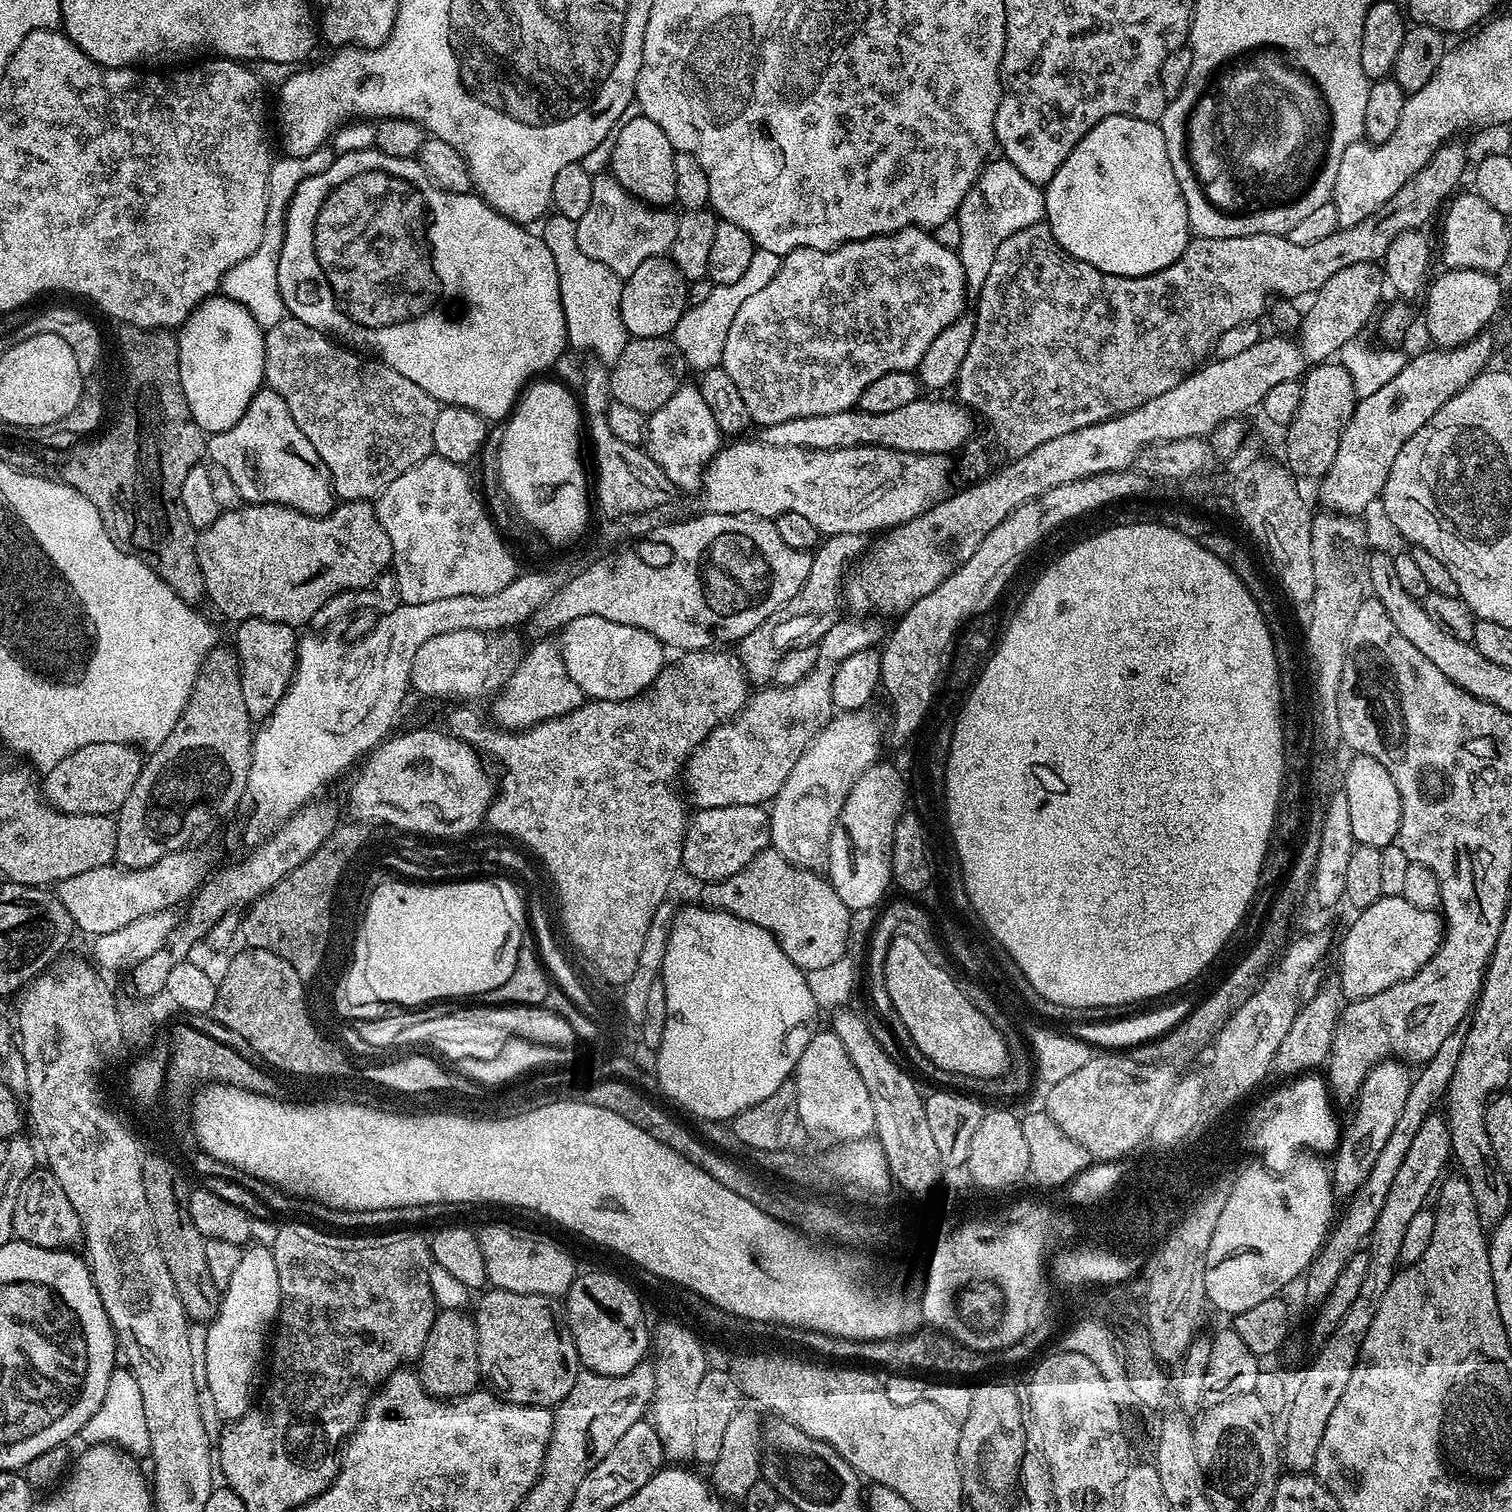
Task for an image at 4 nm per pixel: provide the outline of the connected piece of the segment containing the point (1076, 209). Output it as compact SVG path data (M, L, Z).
M1107 116L1091 128L1058 166L1058 174L1043 189L1044 215L1049 230L1069 256L1090 262L1106 274L1145 276L1169 268L1186 250L1190 239L1186 202L1166 154L1159 123L1133 116Z

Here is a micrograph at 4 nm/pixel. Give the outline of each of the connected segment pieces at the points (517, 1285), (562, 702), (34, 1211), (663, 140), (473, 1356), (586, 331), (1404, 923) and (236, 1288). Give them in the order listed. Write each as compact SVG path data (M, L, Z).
M488 1224L479 1229L482 1258L486 1258L488 1284L492 1288L510 1290L514 1294L542 1294L563 1297L578 1275L572 1256L544 1236L511 1228L508 1224Z
M548 638L537 639L533 643L536 645L533 648L531 645L525 651L520 658L520 665L512 671L512 677L491 701L492 716L496 719L493 721L499 727L505 730L533 728L535 724L570 714L570 710L584 703L584 691L580 689L578 682L574 682L574 678L570 678L559 643L552 641L551 644L550 641Z
M38 1166L30 1174L30 1178L22 1182L22 1190L18 1190L18 1206L14 1206L12 1230L15 1239L43 1248L72 1250L84 1238L82 1222L74 1206L70 1206L70 1198L66 1198L62 1186L58 1186L58 1178L54 1178L54 1174L44 1166Z
M636 114L633 120L627 120L625 119L614 132L610 175L630 195L647 205L675 205L674 158L677 151L672 147L670 138L666 138L666 134L662 134L662 126L650 122L650 118L646 118L643 114Z
M437 1311L430 1334L420 1352L418 1375L424 1389L437 1398L468 1396L481 1387L482 1373L478 1362L478 1330L475 1319L467 1311Z
M553 213L543 224L540 237L546 242L558 271L559 296L566 318L568 343L573 349L594 354L599 363L611 366L630 339L621 316L623 281L608 266L582 254L577 246L575 220Z
M1380 896L1378 902L1359 909L1355 913L1352 925L1344 932L1344 941L1340 944L1340 976L1338 983L1343 999L1351 1002L1370 998L1374 994L1382 994L1382 990L1390 990L1390 986L1398 986L1398 982L1406 982L1414 974L1434 958L1440 943L1444 941L1444 921L1439 911L1418 910L1404 896Z
M249 1247L242 1262L234 1269L230 1282L220 1297L220 1312L207 1325L205 1348L206 1392L212 1395L212 1404L224 1422L242 1418L253 1407L252 1387L260 1359L266 1356L266 1341L280 1312L278 1266L274 1266L271 1247Z

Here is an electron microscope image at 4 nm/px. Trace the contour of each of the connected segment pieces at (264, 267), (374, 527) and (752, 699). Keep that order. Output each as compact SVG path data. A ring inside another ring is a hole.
M324 145L305 156L285 155L284 160L277 159L272 166L272 173L268 179L268 205L266 206L266 226L262 234L262 242L250 258L242 258L238 266L226 270L220 283L220 292L229 296L239 304L245 304L258 326L265 330L278 326L286 318L286 309L282 302L282 294L278 290L278 258L282 254L284 241L284 223L288 213L288 203L294 198L294 190L306 178L314 174L322 174L335 162L336 153L330 146Z
M348 500L337 503L330 514L325 516L308 516L304 512L299 512L297 508L288 508L285 504L250 504L245 503L238 508L229 508L221 511L220 516L211 524L209 528L203 529L196 538L196 557L198 566L202 570L204 579L204 590L207 599L212 599L212 604L231 622L249 620L250 618L262 618L270 622L282 622L293 626L307 625L314 618L314 614L330 598L334 598L340 592L347 592L354 588L371 588L377 583L376 580L384 571L389 571L392 564L392 547L390 537L386 530L382 530L382 522L378 522L376 509L371 503L364 500Z
M852 614L841 618L822 634L818 645L820 653L818 662L814 662L814 670L802 678L802 682L794 682L794 686L764 686L757 694L749 695L748 703L743 710L732 719L724 721L708 735L702 743L692 751L682 773L682 784L688 787L687 799L696 803L697 809L717 808L718 806L761 806L767 805L782 790L782 782L790 770L794 770L794 762L802 758L802 754L810 746L812 739L827 726L834 715L832 699L834 698L834 673L850 654L858 654L858 650L876 648L885 639L886 627L883 619L872 614Z

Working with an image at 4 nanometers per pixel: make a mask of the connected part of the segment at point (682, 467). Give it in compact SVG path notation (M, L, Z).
M695 383L681 384L670 402L658 406L658 410L648 416L648 457L658 462L662 474L670 478L673 489L692 492L696 488L697 491L701 487L708 463L720 453L721 447L722 433L718 422L714 422L714 414L710 414L710 406L706 406Z

